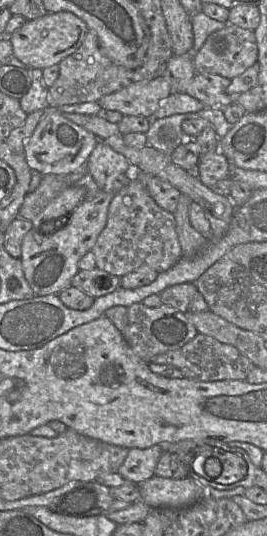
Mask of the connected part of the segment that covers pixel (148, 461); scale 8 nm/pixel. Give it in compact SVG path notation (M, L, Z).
M154 445L145 449L130 448L118 469L118 473L130 481L141 484L155 475L157 462L165 445Z

